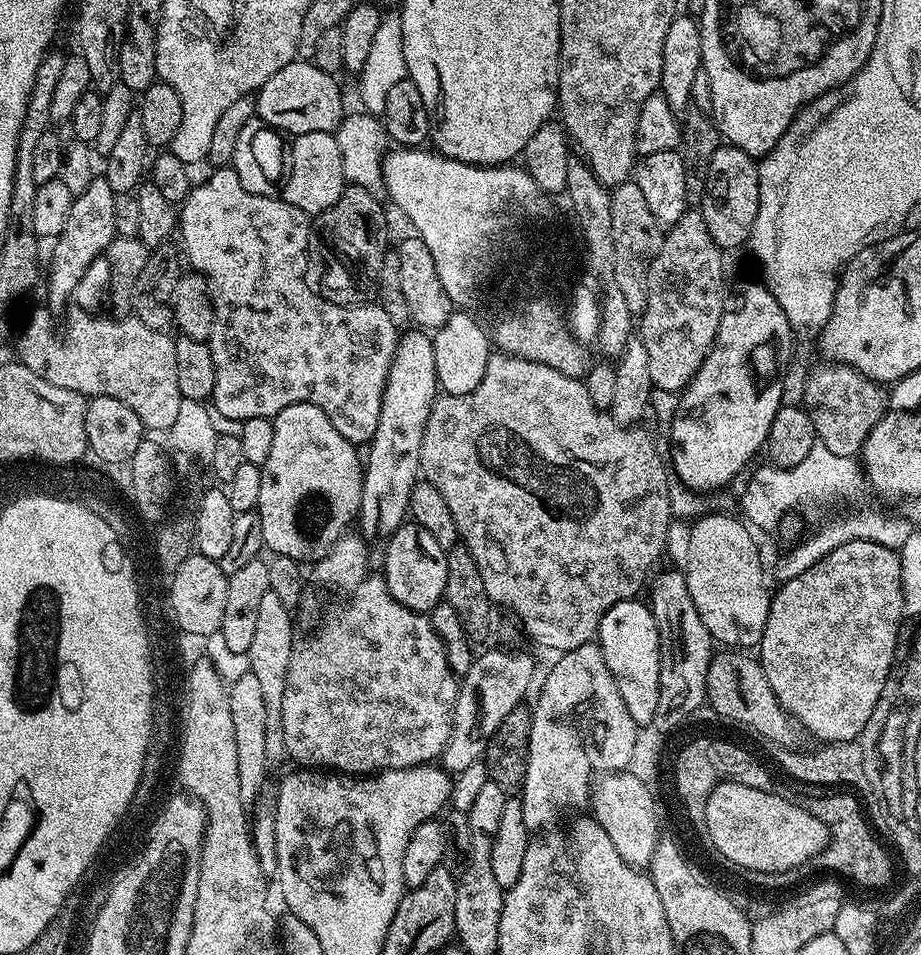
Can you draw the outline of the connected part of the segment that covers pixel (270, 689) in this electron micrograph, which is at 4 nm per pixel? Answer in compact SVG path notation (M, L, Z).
M272 592L262 597L258 609L258 623L254 633L254 643L246 653L247 667L258 678L262 689L262 699L266 705L266 754L269 761L276 762L286 753L286 738L282 734L282 698L286 690L286 674L290 670L290 654L294 643L292 636L293 609L286 607Z

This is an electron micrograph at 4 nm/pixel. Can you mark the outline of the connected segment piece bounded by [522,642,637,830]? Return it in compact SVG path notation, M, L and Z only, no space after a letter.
M599 643L583 644L574 650L557 655L555 660L556 665L549 670L548 677L544 680L544 689L532 708L526 778L522 789L522 818L526 818L526 826L530 830L551 829L557 823L555 820L560 816L560 808L589 799L594 775L592 757L604 752L600 740L606 734L605 730L632 730L637 727L634 718L630 718L626 710L626 702L622 702L622 694L618 694L618 686L610 674L610 666L606 666L606 658Z

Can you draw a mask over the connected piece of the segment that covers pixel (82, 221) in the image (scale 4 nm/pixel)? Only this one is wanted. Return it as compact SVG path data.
M93 178L90 186L86 186L86 190L82 190L82 194L72 197L70 214L66 214L66 226L62 226L59 236L55 237L53 244L56 245L52 248L52 261L46 264L49 304L47 307L49 309L60 308L64 303L67 305L71 301L74 286L78 286L82 274L86 274L86 266L90 266L90 262L103 256L105 250L110 246L110 242L116 239L117 235L114 230L114 198L116 193L114 190L110 190L110 182L106 182L103 178Z

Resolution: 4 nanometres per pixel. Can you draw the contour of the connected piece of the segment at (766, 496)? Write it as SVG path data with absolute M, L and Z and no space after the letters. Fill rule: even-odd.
M817 442L814 450L798 462L798 466L789 468L778 468L767 466L760 468L756 473L749 475L749 486L746 492L738 498L738 504L744 513L743 519L747 521L753 529L768 532L779 529L784 517L795 513L795 508L800 508L803 504L816 504L821 500L828 504L831 500L840 500L848 492L851 484L861 483L862 468L853 457L834 454L825 444Z

